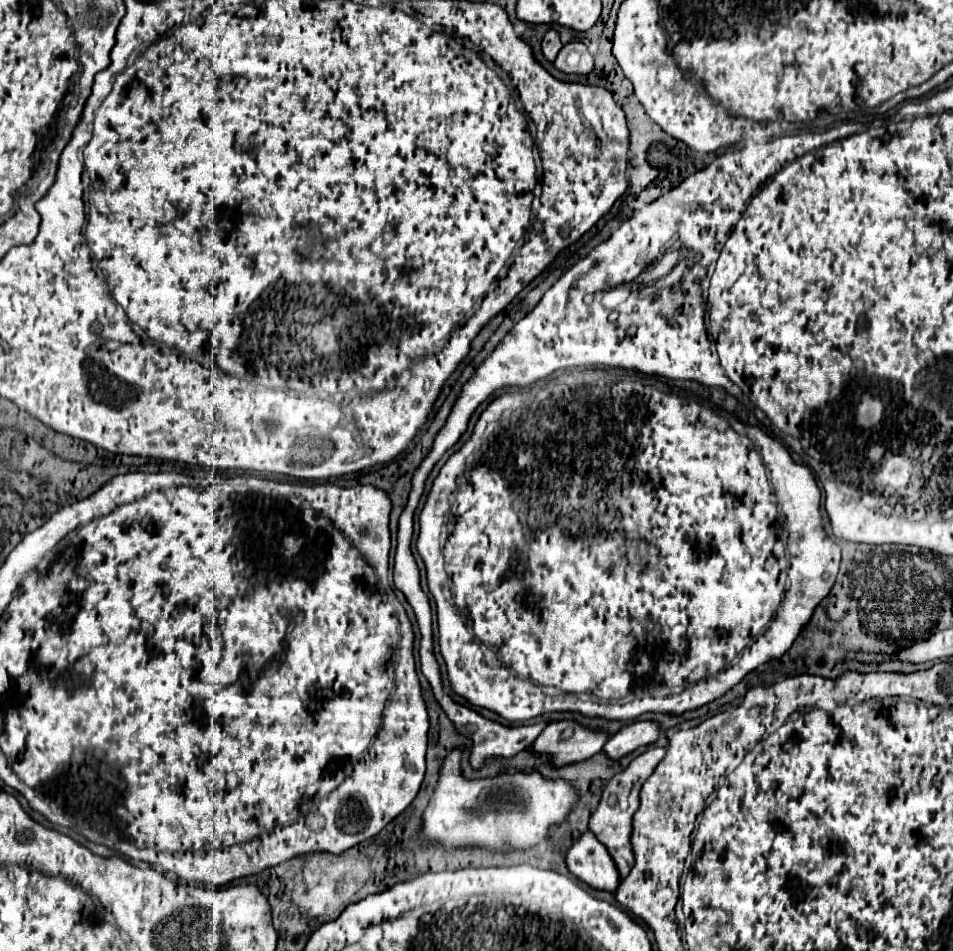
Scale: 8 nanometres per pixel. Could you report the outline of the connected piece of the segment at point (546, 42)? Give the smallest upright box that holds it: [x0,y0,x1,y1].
[541,31,563,63]

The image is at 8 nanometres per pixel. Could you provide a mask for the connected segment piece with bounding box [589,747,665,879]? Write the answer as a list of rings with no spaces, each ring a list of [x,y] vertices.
[[[651,747],[645,753],[641,753],[639,757],[635,757],[625,771],[621,771],[619,775],[615,775],[607,783],[607,787],[603,787],[603,795],[601,795],[599,807],[591,813],[589,831],[607,847],[611,859],[617,865],[617,871],[619,871],[621,879],[625,879],[629,875],[629,871],[631,871],[631,867],[635,863],[633,861],[633,851],[631,851],[631,821],[633,821],[635,811],[639,809],[639,791],[641,791],[641,785],[655,771],[655,767],[663,759],[663,755],[665,755],[665,749]]]

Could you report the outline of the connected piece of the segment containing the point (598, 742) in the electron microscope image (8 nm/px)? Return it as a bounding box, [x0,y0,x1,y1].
[531,721,609,767]

